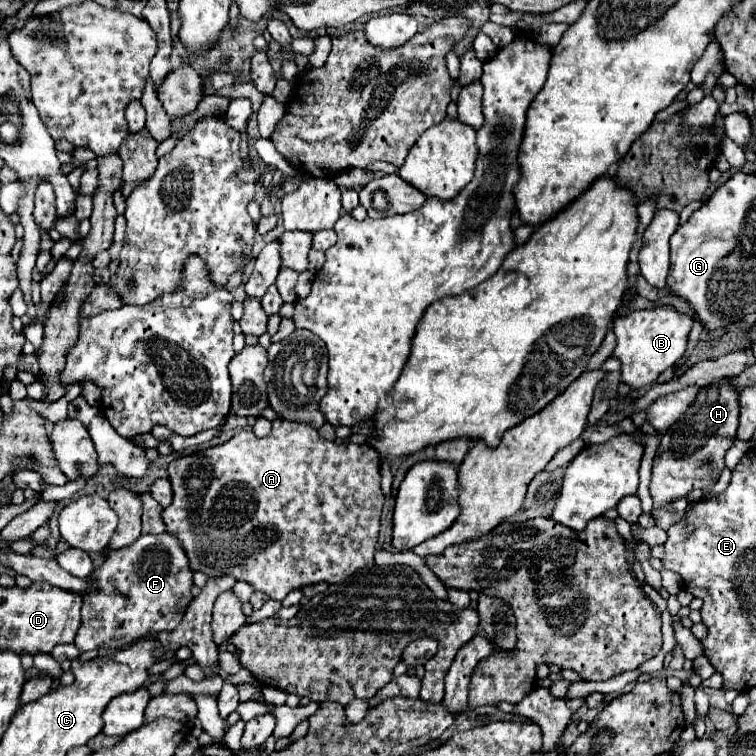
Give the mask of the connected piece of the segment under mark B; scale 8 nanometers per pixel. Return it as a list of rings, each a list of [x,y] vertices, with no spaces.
[[[659,306],[655,310],[637,310],[613,320],[613,332],[617,336],[617,346],[613,356],[621,362],[621,382],[631,388],[643,388],[653,384],[659,374],[675,366],[685,354],[687,336],[691,332],[693,318],[679,314],[669,306]]]

